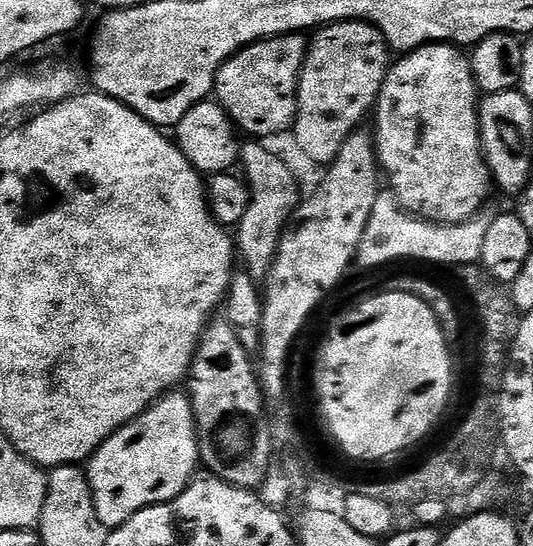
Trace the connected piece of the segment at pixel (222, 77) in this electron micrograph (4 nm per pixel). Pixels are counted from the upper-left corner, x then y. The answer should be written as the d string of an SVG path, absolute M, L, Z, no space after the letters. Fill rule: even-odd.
M306 35L270 36L268 40L259 40L248 48L243 48L233 58L229 58L221 66L215 79L214 99L226 110L235 123L236 129L243 128L251 138L262 138L271 134L279 134L288 130L295 123L297 110L299 74L303 70L303 60L307 57L309 40Z

